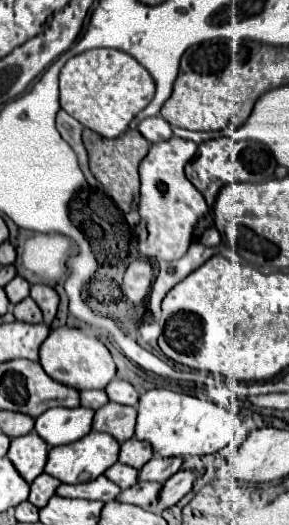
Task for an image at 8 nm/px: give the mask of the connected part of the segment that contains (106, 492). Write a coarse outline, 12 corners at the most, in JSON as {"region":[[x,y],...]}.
{"region":[[105,475],[79,485],[59,485],[59,497],[111,501],[119,487]]}

